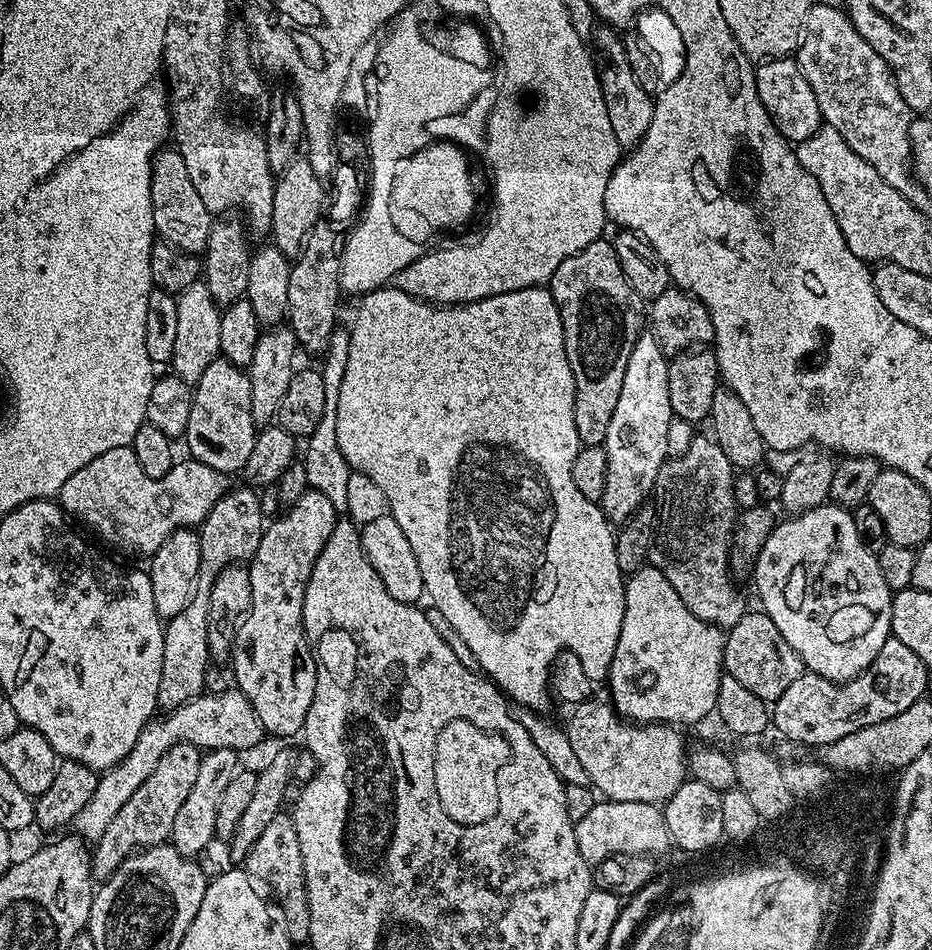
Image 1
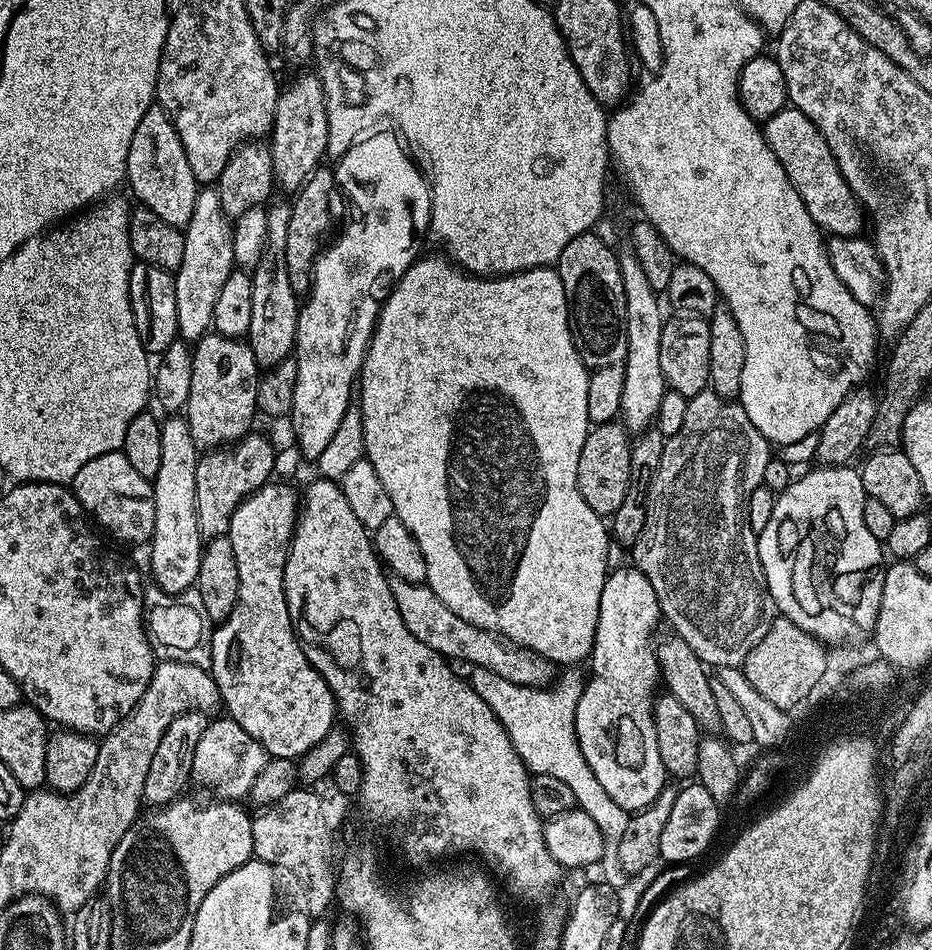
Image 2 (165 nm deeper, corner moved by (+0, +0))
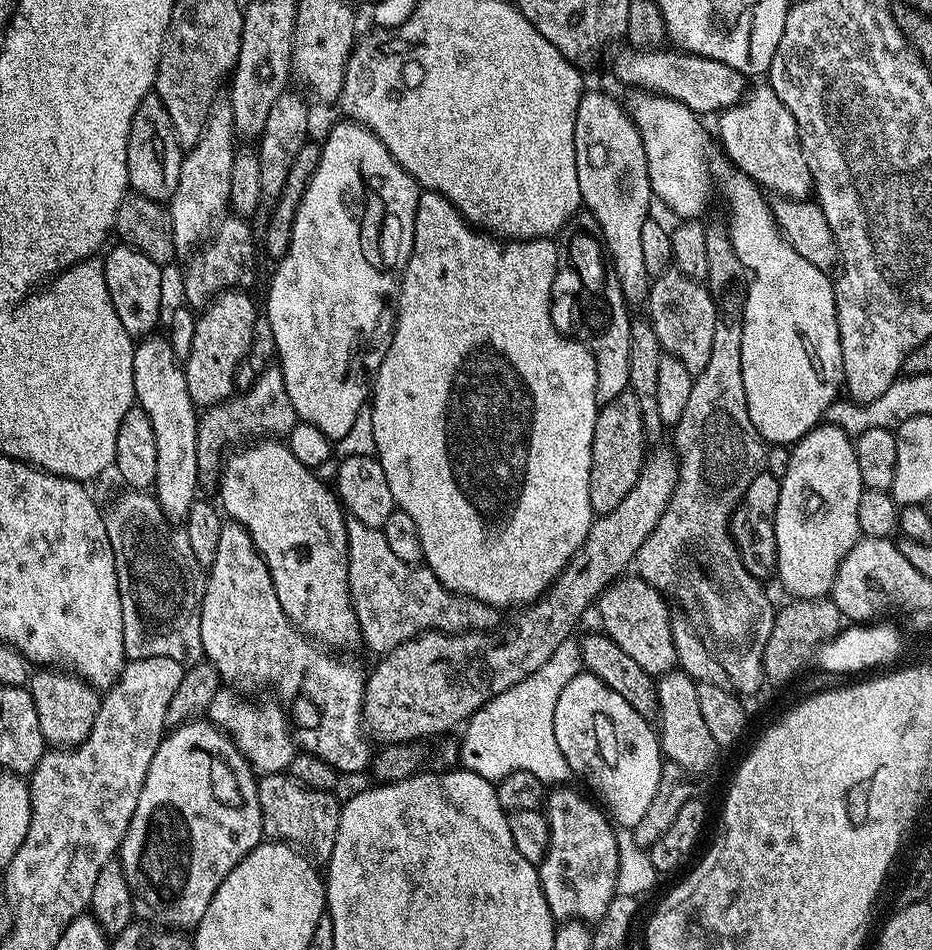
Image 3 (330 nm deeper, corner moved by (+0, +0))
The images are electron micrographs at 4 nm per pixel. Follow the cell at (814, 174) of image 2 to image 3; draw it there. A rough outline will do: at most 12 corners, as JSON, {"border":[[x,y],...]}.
{"border":[[770,84],[719,113],[733,167],[785,200],[813,195],[794,114]]}

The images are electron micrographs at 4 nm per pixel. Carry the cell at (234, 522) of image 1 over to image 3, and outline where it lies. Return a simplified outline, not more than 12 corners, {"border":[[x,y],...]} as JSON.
{"border":[[286,378],[197,415],[199,483],[217,483],[233,446],[287,437],[297,423]]}

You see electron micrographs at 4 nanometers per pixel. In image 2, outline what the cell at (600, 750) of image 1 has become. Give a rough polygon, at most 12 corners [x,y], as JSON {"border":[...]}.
{"border":[[393,579],[406,630],[449,661],[548,686],[553,661]]}

